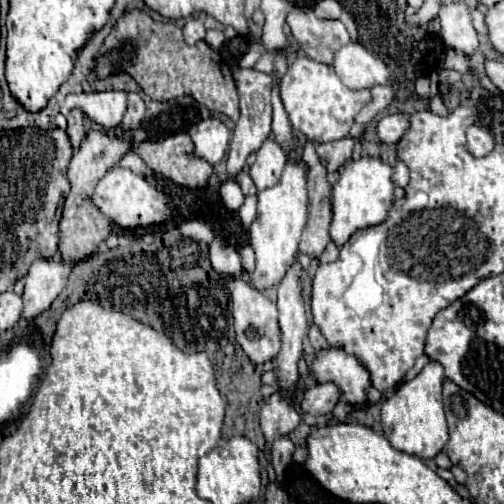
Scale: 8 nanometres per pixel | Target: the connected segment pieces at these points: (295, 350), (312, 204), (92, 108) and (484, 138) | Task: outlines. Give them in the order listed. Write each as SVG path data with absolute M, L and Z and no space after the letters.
M294 262L292 270L284 276L284 280L278 286L278 322L282 330L282 350L276 358L278 364L278 384L280 388L294 390L294 384L298 382L298 360L302 356L302 342L308 334L308 320L306 320L306 310L304 310L304 300L302 300L302 266Z
M310 140L304 142L302 160L308 168L306 186L308 186L308 220L300 240L300 252L318 256L326 244L330 242L328 226L332 218L330 210L330 184L326 182L326 168L322 166L314 144Z
M82 92L82 94L68 94L64 108L72 110L78 106L90 120L104 128L116 128L122 124L122 118L128 108L128 94L126 92Z
M470 126L468 132L466 132L466 138L468 138L468 150L472 156L480 158L480 156L486 156L492 152L494 148L494 138L490 132L486 132L484 128L480 126Z

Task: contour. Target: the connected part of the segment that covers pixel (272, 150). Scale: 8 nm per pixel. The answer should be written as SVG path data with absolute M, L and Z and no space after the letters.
M266 140L256 153L256 160L250 166L249 175L258 191L274 186L286 166L286 156L274 140Z

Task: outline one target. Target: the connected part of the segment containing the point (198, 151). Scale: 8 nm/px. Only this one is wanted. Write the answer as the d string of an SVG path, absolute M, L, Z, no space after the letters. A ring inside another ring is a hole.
M208 118L190 123L186 129L194 144L194 154L211 165L218 164L229 149L231 134L224 125L218 118Z

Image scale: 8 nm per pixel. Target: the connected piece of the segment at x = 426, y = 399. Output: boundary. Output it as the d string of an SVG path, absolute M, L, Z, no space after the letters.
M428 362L422 372L402 384L392 398L388 398L382 406L382 428L392 448L402 450L406 454L414 454L420 460L430 460L448 442L448 424L442 410L442 380L444 370L436 362Z

